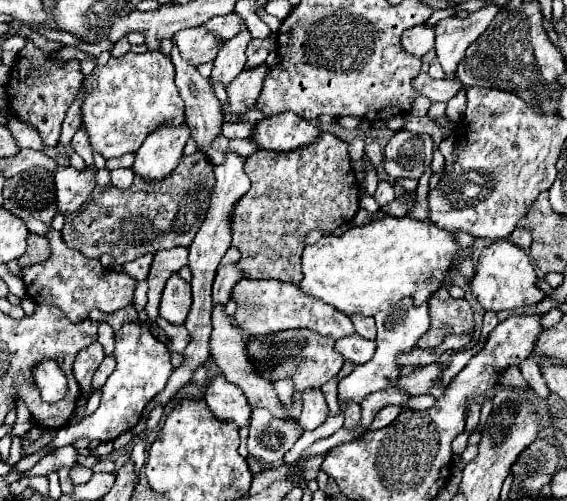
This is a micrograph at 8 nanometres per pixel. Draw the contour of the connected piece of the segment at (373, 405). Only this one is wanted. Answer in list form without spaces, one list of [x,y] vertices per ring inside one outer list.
[[[387,388],[387,390],[381,390],[381,392],[369,394],[367,398],[361,400],[361,422],[359,422],[359,428],[361,430],[369,430],[375,414],[381,408],[385,408],[389,404],[403,406],[403,402],[407,402],[407,400],[409,400],[409,396],[403,394],[401,390],[395,390],[395,388]]]

